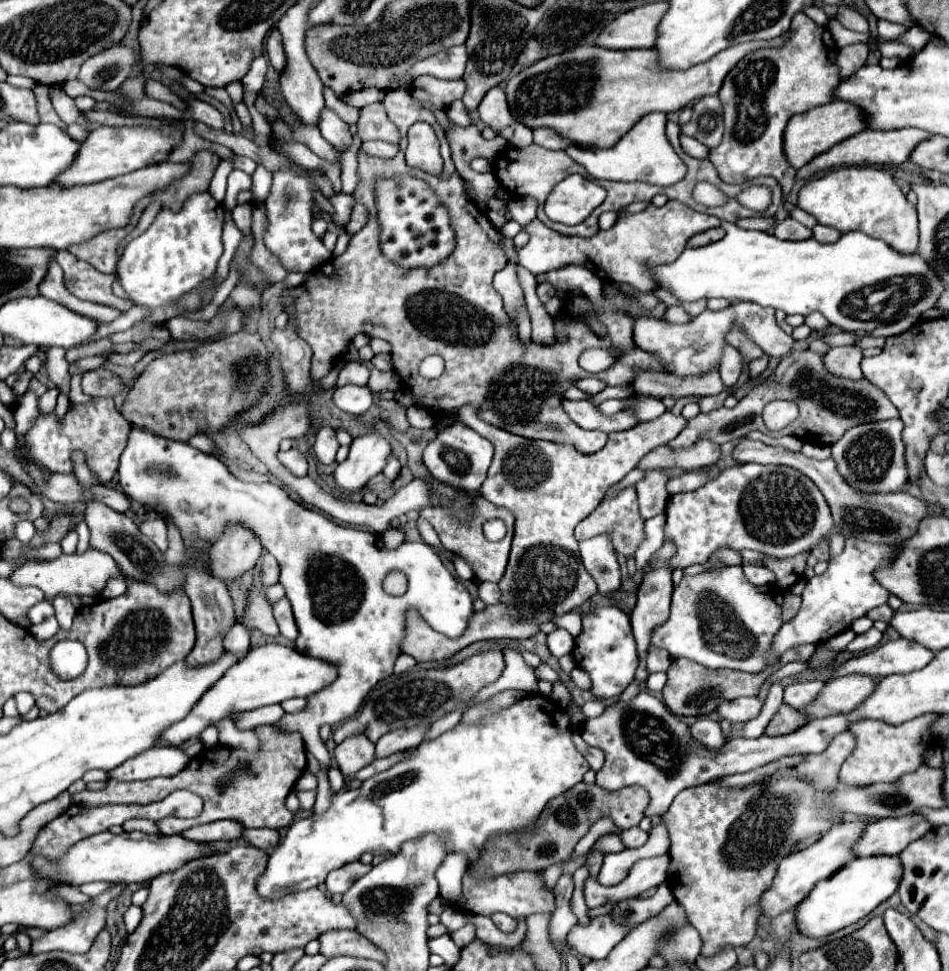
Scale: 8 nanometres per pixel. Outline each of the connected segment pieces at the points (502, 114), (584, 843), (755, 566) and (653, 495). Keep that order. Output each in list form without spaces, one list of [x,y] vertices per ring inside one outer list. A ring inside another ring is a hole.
[[[493,87],[491,91],[487,91],[487,95],[479,105],[479,115],[481,115],[481,121],[487,127],[493,127],[497,133],[507,125],[513,125],[511,111],[507,107],[507,97],[501,87]]]
[[[601,817],[601,819],[597,819],[597,821],[593,823],[593,827],[589,829],[589,833],[587,833],[587,835],[579,841],[579,845],[575,847],[575,853],[573,853],[571,859],[579,857],[581,853],[587,853],[589,847],[591,847],[601,835],[605,835],[605,833],[621,833],[621,829],[615,827],[615,823],[613,823],[611,817]]]
[[[743,563],[743,571],[753,585],[767,585],[775,581],[775,575],[761,563]]]
[[[651,469],[635,485],[643,519],[655,517],[655,515],[665,511],[665,505],[667,505],[667,499],[669,499],[669,493],[665,489],[667,479],[669,479],[669,475],[663,469]]]

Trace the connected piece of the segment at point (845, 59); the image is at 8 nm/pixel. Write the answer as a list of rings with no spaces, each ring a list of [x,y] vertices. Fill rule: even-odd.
[[[867,43],[843,47],[843,49],[839,51],[839,55],[837,55],[839,77],[845,79],[845,77],[853,75],[859,67],[863,67],[865,61],[867,61],[867,53],[869,53],[869,45],[867,45]]]

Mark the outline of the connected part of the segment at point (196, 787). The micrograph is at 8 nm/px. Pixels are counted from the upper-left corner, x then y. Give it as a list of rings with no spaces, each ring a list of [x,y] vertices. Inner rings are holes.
[[[259,725],[253,729],[257,739],[261,741],[259,751],[247,753],[243,749],[233,747],[213,747],[203,749],[199,755],[195,755],[183,771],[179,771],[173,777],[159,777],[159,779],[147,779],[147,781],[107,781],[107,787],[103,791],[81,791],[75,793],[73,799],[79,805],[97,807],[101,801],[115,801],[123,805],[147,805],[165,799],[175,789],[187,789],[195,791],[203,797],[205,809],[195,819],[177,819],[177,817],[165,817],[157,821],[155,825],[163,835],[175,835],[183,833],[195,825],[213,823],[219,819],[235,819],[243,823],[245,827],[269,827],[269,829],[281,829],[287,827],[293,821],[293,813],[287,811],[285,799],[293,791],[297,779],[303,775],[307,767],[307,755],[305,755],[305,743],[299,733],[285,733],[273,729],[273,725]]]

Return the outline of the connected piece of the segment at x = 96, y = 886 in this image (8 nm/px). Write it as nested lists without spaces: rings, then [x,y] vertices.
[[[87,883],[87,885],[81,885],[79,889],[81,889],[85,895],[89,895],[89,897],[97,897],[97,895],[101,895],[103,891],[109,891],[111,885],[113,885],[113,883]]]

